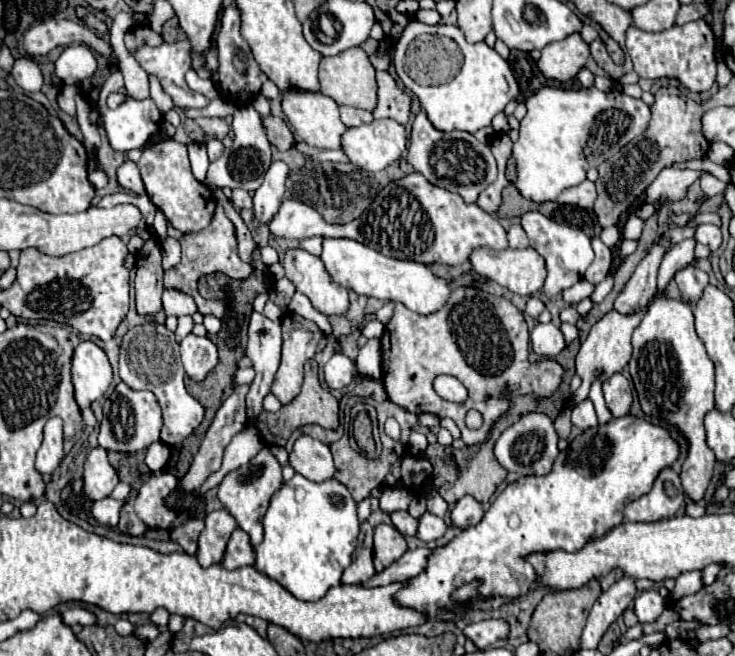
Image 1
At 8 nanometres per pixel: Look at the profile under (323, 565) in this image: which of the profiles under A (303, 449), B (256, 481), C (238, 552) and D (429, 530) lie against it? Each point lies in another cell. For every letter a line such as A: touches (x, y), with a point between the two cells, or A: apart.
A: touches (311, 480)
B: touches (265, 514)
C: touches (255, 555)
D: apart

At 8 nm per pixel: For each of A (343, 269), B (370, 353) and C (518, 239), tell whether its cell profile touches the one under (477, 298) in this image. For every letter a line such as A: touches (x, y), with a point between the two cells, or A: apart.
A: touches (425, 314)
B: touches (381, 357)
C: apart

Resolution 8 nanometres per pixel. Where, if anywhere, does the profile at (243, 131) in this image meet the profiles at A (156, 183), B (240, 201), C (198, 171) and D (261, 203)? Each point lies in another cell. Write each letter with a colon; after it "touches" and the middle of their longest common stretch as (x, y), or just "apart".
A: touches (208, 187)
B: touches (241, 189)
C: touches (206, 171)
D: touches (264, 177)

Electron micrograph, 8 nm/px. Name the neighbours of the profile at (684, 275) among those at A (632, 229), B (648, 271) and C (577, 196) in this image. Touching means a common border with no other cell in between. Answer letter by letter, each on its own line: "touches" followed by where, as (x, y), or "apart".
A: apart
B: apart
C: apart

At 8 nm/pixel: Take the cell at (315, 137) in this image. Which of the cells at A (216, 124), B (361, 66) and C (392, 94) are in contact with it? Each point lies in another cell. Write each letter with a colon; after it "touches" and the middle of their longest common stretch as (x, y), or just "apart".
A: apart
B: touches (330, 97)
C: apart

